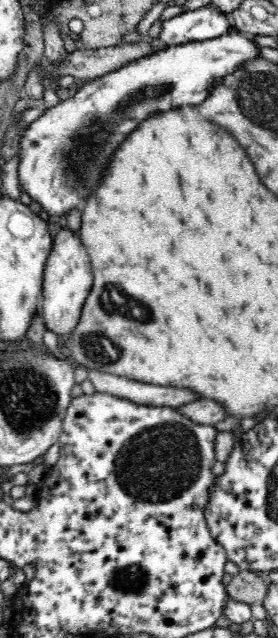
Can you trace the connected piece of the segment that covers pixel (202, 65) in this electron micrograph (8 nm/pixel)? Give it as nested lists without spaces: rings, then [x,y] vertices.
[[[229,31],[213,39],[166,47],[90,79],[78,91],[69,93],[57,105],[46,109],[21,135],[17,175],[23,193],[27,193],[35,203],[41,204],[42,215],[45,217],[67,217],[69,213],[73,213],[73,209],[83,211],[87,197],[95,195],[97,187],[103,183],[103,173],[111,167],[113,155],[119,151],[123,141],[139,129],[143,121],[147,121],[155,113],[165,113],[191,103],[199,103],[199,99],[207,95],[207,87],[215,83],[215,79],[255,56],[261,56],[255,40],[243,33]]]

